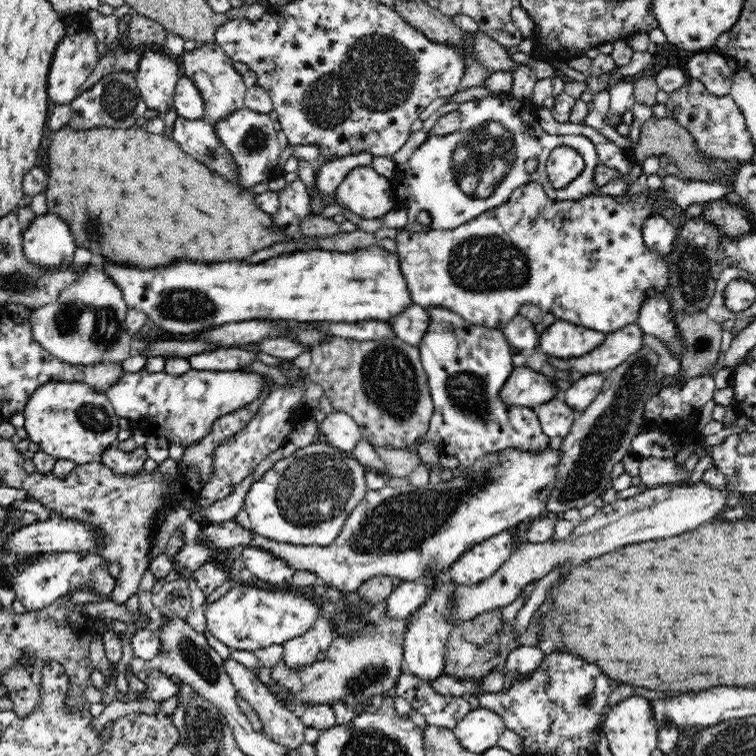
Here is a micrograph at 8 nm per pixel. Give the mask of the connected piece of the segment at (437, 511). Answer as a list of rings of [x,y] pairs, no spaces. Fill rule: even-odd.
[[[559,441],[542,452],[516,451],[507,449],[490,452],[472,466],[460,468],[449,481],[425,484],[423,487],[410,485],[400,487],[385,486],[379,490],[368,490],[365,498],[356,506],[345,521],[335,541],[328,546],[296,545],[276,542],[260,536],[251,529],[244,529],[235,520],[223,523],[204,523],[200,526],[198,538],[212,544],[214,548],[230,550],[240,546],[255,546],[267,550],[272,556],[283,560],[293,570],[316,574],[320,587],[333,587],[342,592],[356,592],[366,580],[374,576],[389,576],[392,579],[418,580],[434,578],[446,573],[472,546],[500,534],[524,520],[535,520],[546,514],[546,504],[556,482],[556,467],[561,459]]]

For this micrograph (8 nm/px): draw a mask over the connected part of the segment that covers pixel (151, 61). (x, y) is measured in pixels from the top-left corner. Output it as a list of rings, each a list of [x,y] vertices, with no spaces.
[[[144,49],[140,52],[136,84],[141,97],[150,110],[158,110],[163,116],[174,108],[175,88],[178,84],[178,64],[168,51]]]

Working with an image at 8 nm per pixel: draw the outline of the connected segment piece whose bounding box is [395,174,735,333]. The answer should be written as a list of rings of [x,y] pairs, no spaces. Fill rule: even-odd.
[[[665,175],[663,178],[662,194],[660,196],[652,196],[652,194],[640,195],[620,195],[612,197],[610,195],[592,194],[585,196],[582,200],[555,201],[551,199],[541,184],[537,182],[528,182],[519,186],[500,206],[486,210],[484,214],[480,214],[478,218],[466,222],[454,230],[428,230],[428,232],[409,232],[406,228],[400,229],[396,233],[395,242],[397,246],[398,261],[400,261],[400,271],[408,283],[412,302],[426,308],[438,307],[446,308],[461,316],[466,322],[472,325],[482,326],[486,328],[503,329],[514,316],[518,315],[518,308],[522,304],[533,304],[538,306],[543,313],[553,314],[558,320],[591,328],[596,332],[610,333],[628,326],[628,324],[636,323],[638,312],[644,304],[644,298],[650,296],[650,292],[659,292],[668,298],[668,278],[670,278],[669,260],[664,254],[648,248],[642,236],[642,226],[644,220],[658,214],[656,210],[656,202],[658,200],[666,200],[666,202],[677,203],[680,207],[686,208],[690,204],[700,204],[700,202],[709,202],[724,199],[726,194],[730,194],[734,190],[734,183],[720,183],[720,181],[704,182],[700,180],[690,181],[680,176]]]

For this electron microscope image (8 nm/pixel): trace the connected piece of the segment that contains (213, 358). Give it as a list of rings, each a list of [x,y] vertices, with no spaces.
[[[230,347],[204,351],[188,357],[191,369],[214,372],[235,371],[253,364],[258,360],[256,351],[242,347]]]

